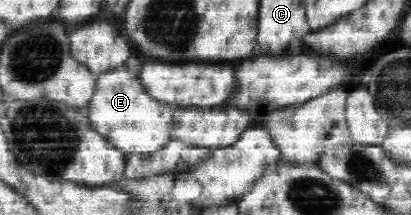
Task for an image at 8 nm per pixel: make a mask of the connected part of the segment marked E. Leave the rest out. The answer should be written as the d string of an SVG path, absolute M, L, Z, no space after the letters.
M118 65L98 74L94 93L92 93L92 97L90 97L90 101L86 105L86 112L94 129L104 134L104 137L107 137L112 145L115 145L126 154L134 153L134 151L152 153L152 151L164 147L172 137L175 105L167 101L160 101L147 91L142 78L140 78L139 69L128 67L128 65Z

